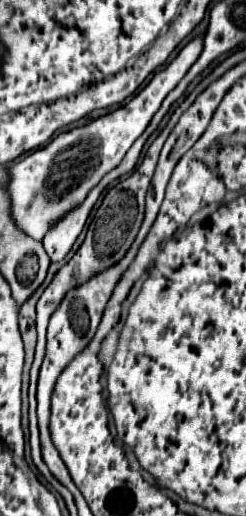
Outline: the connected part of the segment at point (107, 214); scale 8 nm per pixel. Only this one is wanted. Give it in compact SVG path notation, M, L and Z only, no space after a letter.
M162 131L156 141L150 145L144 161L140 163L140 167L124 181L120 181L116 187L112 187L108 191L108 195L104 197L100 209L96 211L94 215L94 221L88 229L88 235L84 239L84 243L80 245L80 249L76 251L76 255L56 273L56 277L52 279L52 283L46 287L46 291L42 293L38 305L36 305L36 313L38 313L38 323L36 323L36 329L38 329L38 345L36 345L36 357L34 357L34 363L32 363L32 369L30 369L30 447L32 447L32 457L36 459L36 463L42 461L42 453L40 453L40 433L38 433L38 419L36 419L36 381L38 381L38 371L40 371L40 365L42 365L42 359L46 355L46 329L48 329L48 323L50 323L50 317L52 313L60 307L62 299L66 297L68 291L84 285L86 281L90 281L94 275L106 271L108 267L116 265L124 255L126 251L130 249L130 245L134 243L136 235L138 235L138 229L142 225L142 219L144 219L144 199L146 199L146 191L150 187L150 181L152 181L152 175L154 175L154 169L156 169L156 163L158 163L158 155L160 155L160 149L164 145L168 137L168 131Z

